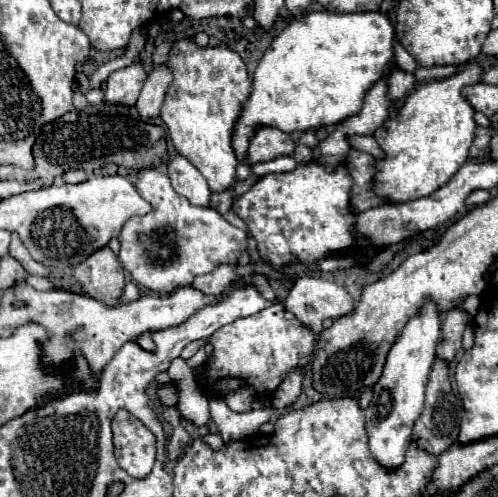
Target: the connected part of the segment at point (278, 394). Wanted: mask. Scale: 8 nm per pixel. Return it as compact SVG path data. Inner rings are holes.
M300 368L293 370L281 382L272 396L272 406L282 409L292 405L299 397L302 390L303 374Z

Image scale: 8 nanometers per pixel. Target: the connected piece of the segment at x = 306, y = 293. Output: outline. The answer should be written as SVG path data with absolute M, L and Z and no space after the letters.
M302 276L290 288L284 308L300 318L316 334L322 332L324 318L340 318L354 310L354 300L346 288L314 278Z

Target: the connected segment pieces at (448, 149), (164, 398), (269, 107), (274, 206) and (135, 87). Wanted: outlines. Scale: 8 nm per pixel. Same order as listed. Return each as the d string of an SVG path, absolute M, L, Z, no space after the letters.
M470 64L466 70L446 80L422 84L412 94L408 94L396 116L388 118L374 132L374 138L386 152L384 158L376 160L376 196L384 196L384 200L392 204L430 196L458 172L458 168L468 158L476 130L474 108L460 92L466 84L480 82L480 76L482 68Z
M174 382L166 386L158 386L158 400L162 406L176 406L178 404L178 388Z
M308 12L286 26L268 46L254 70L252 92L234 124L232 148L238 162L248 154L252 132L260 126L304 132L358 114L366 90L390 70L394 26L382 12Z
M314 162L300 164L292 172L260 178L248 192L234 198L232 212L246 222L250 234L256 238L262 260L274 266L284 266L286 262L312 264L330 252L346 252L354 244L350 186L352 178L344 166L328 172Z
M138 62L126 66L124 70L116 70L106 80L108 88L104 92L104 102L106 104L128 104L128 106L134 106L142 86L144 86L144 80L146 80L144 68Z

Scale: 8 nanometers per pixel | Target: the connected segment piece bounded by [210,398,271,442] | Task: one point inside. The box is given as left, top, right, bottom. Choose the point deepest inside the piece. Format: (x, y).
(232, 426)

